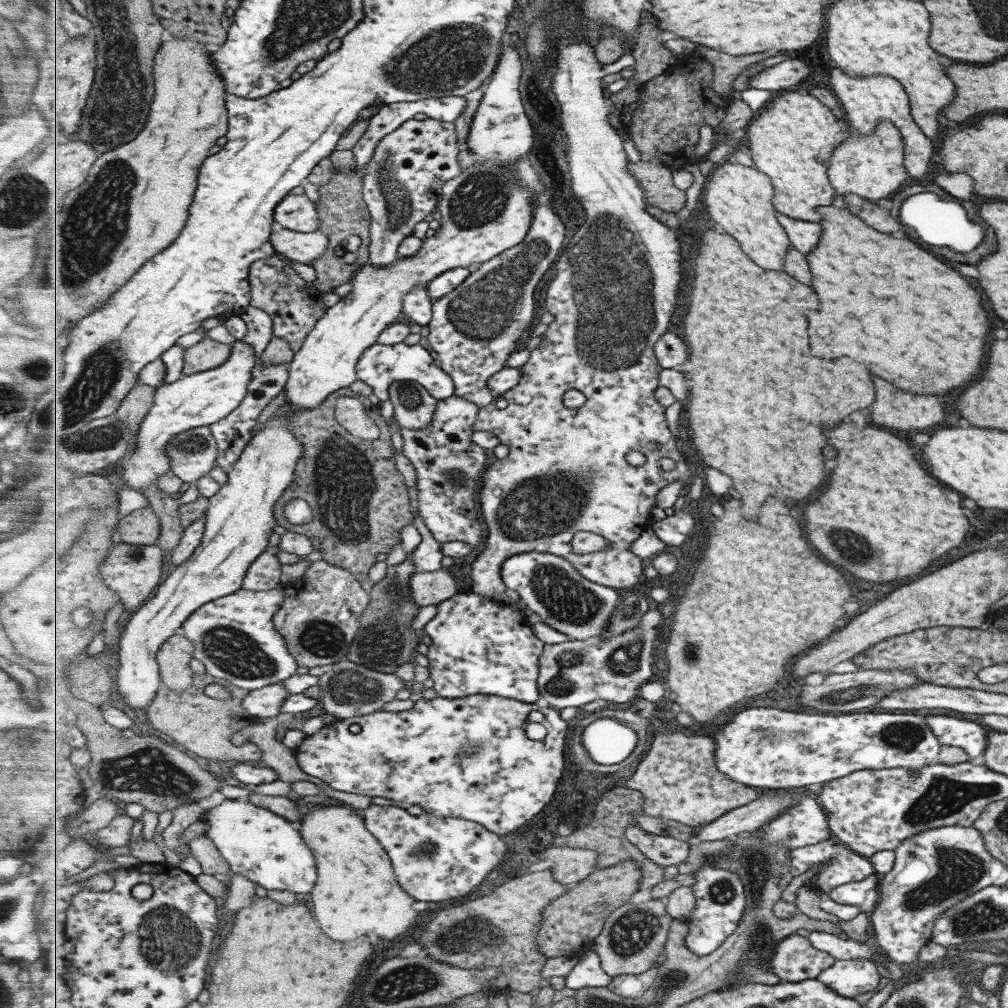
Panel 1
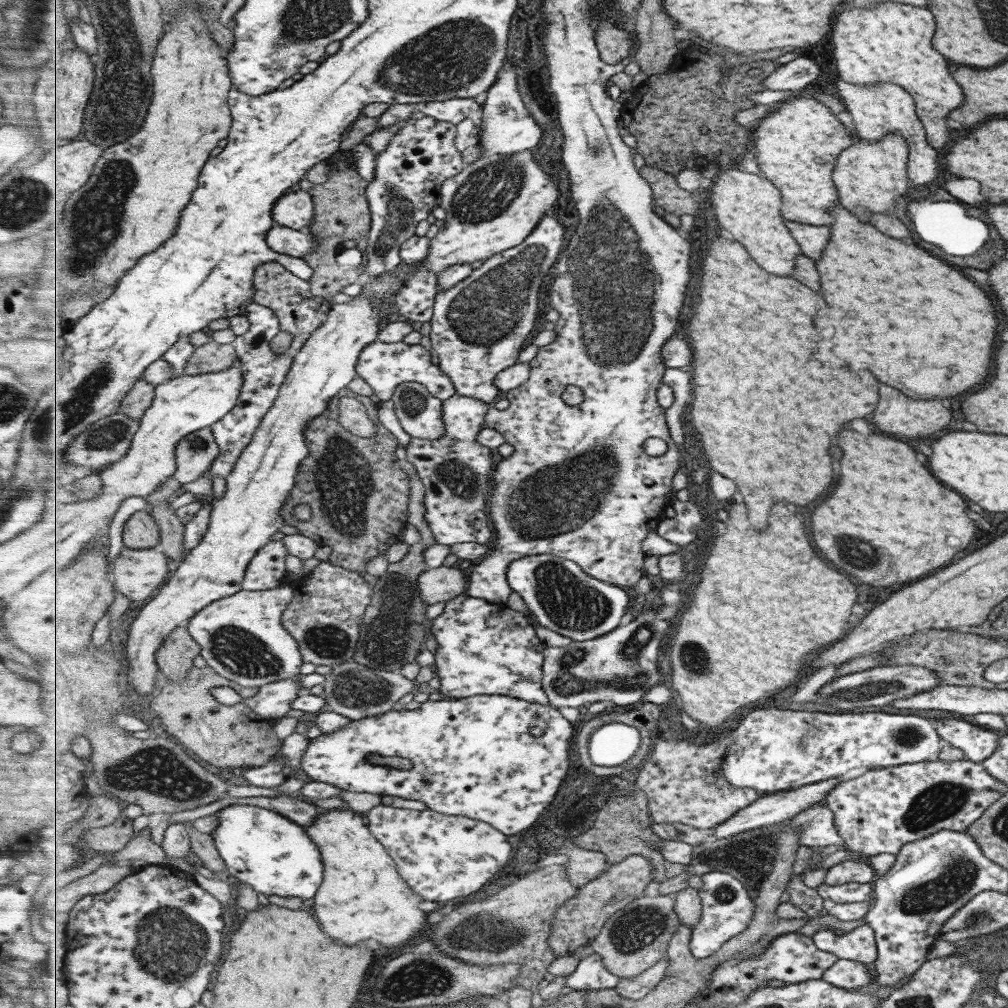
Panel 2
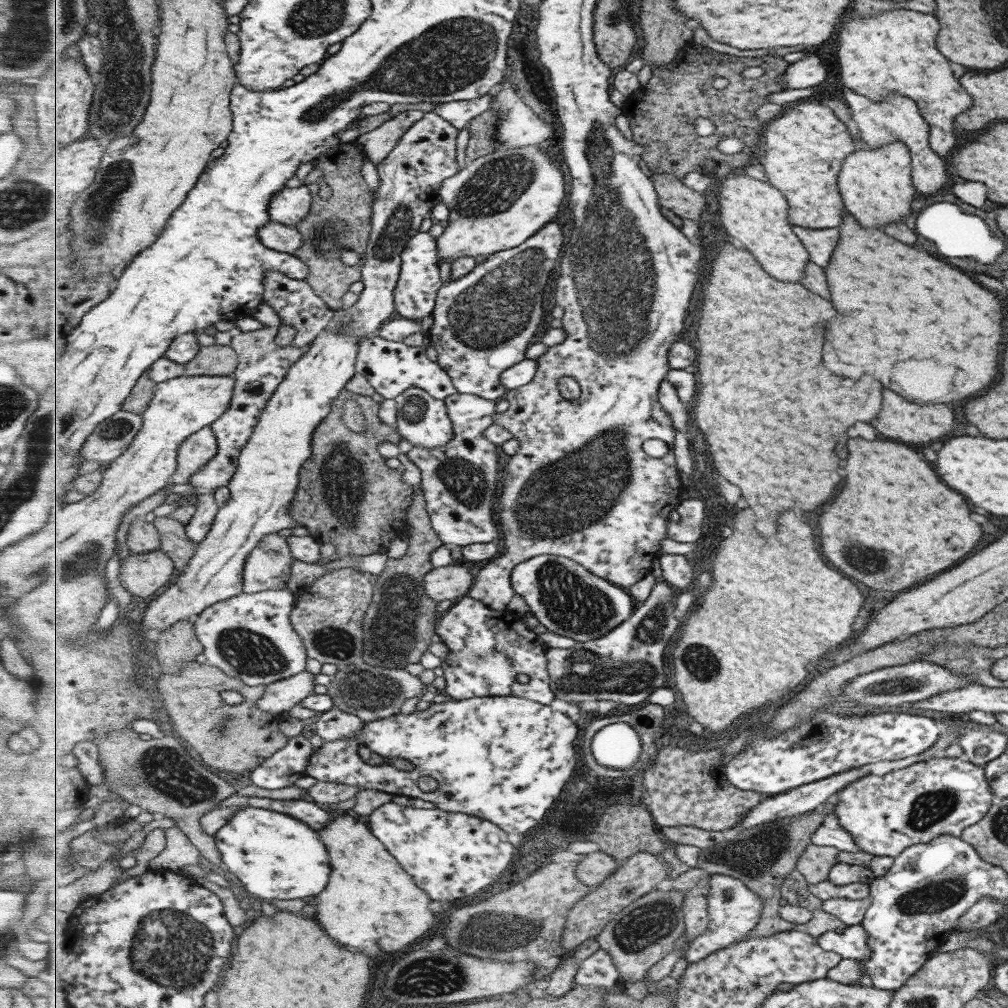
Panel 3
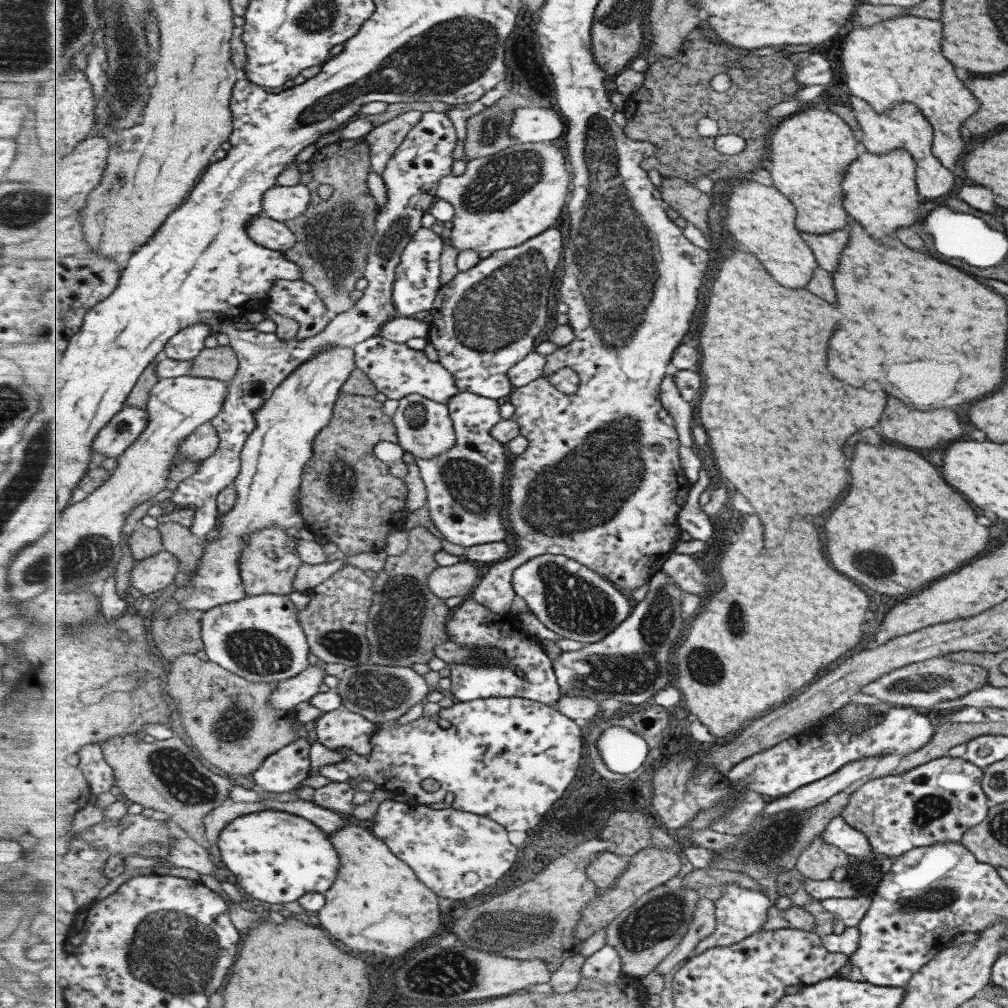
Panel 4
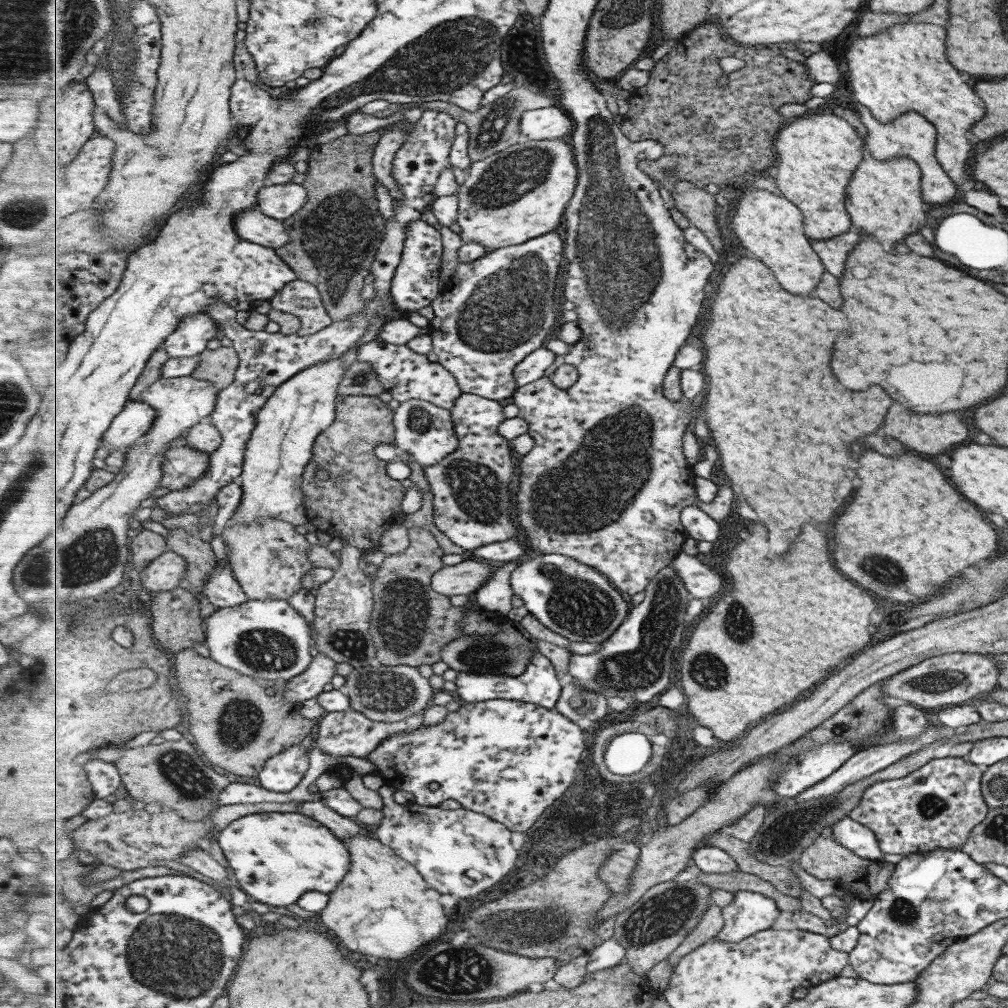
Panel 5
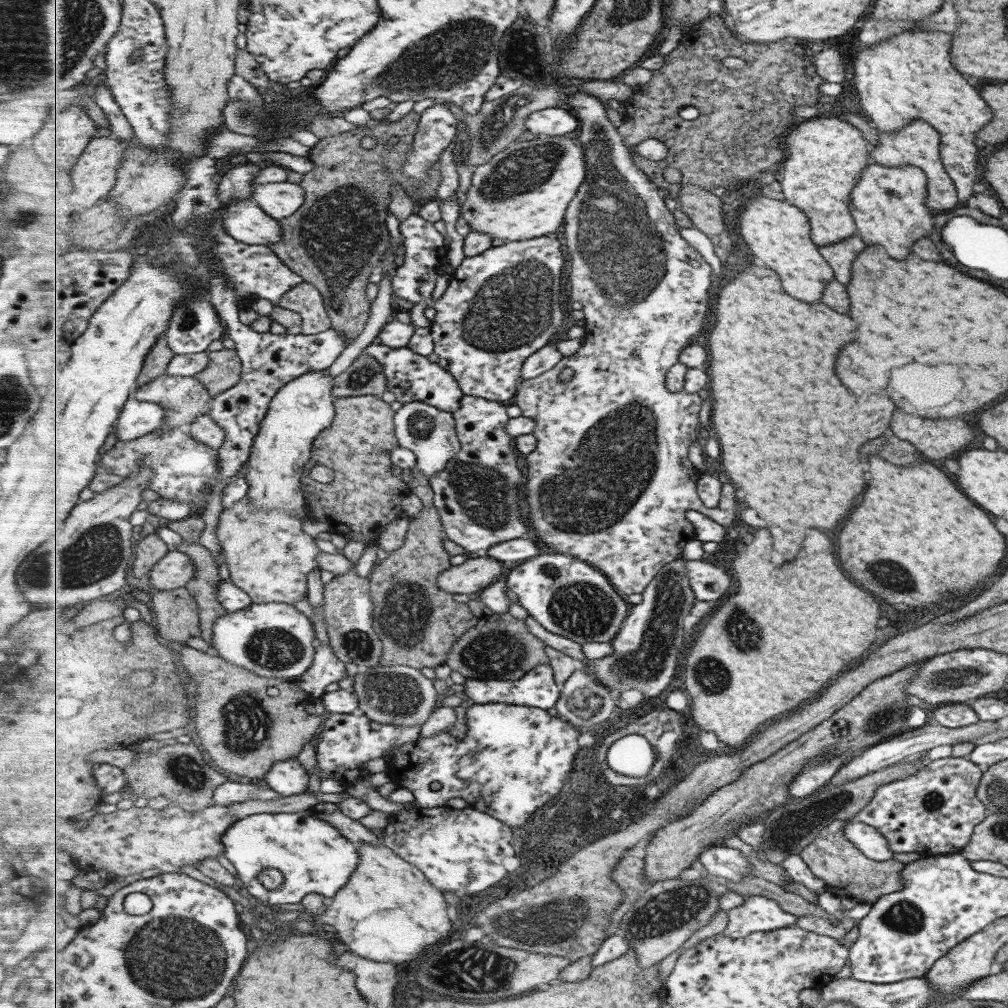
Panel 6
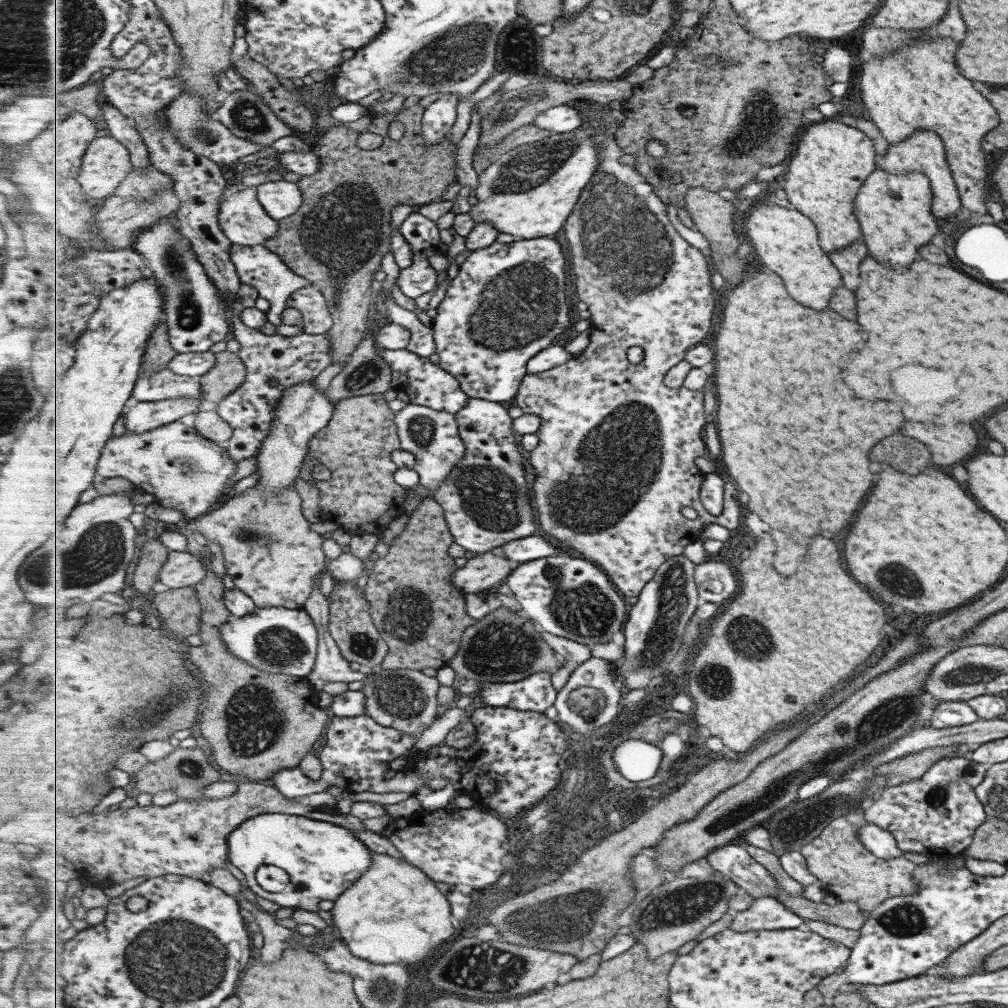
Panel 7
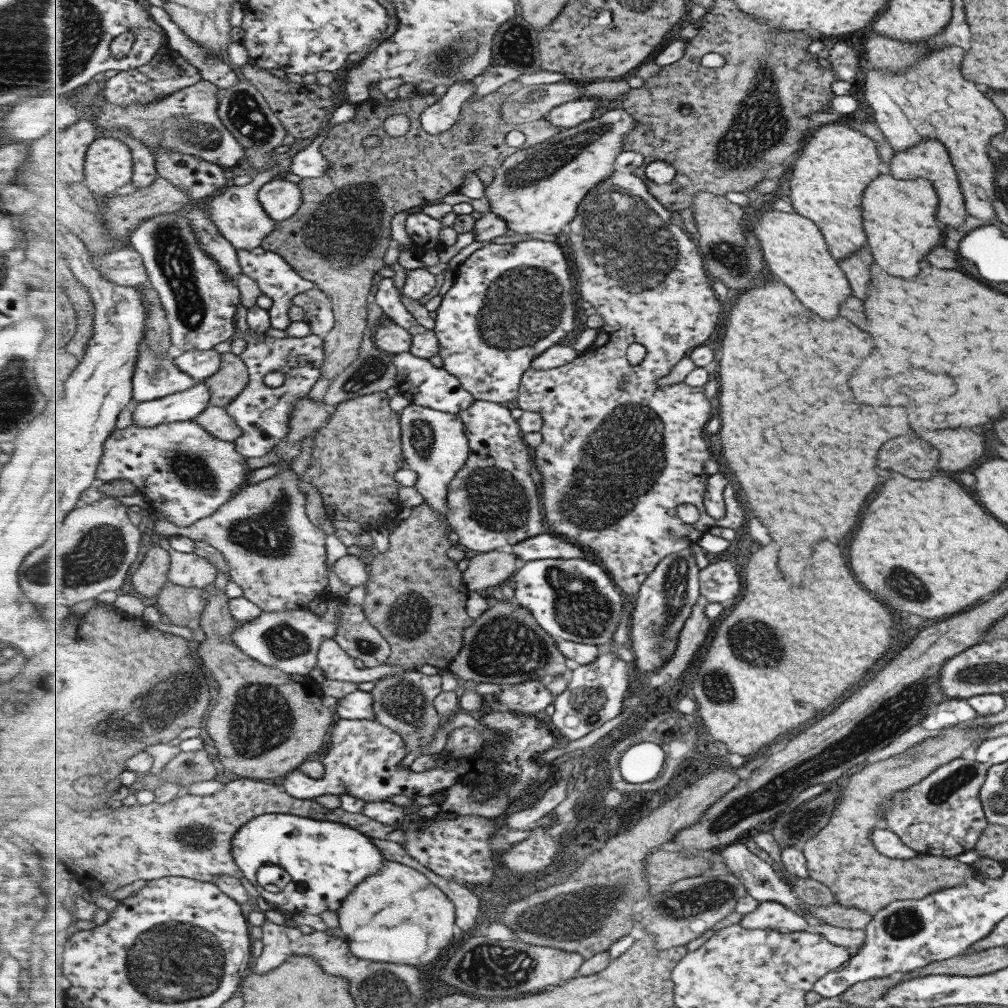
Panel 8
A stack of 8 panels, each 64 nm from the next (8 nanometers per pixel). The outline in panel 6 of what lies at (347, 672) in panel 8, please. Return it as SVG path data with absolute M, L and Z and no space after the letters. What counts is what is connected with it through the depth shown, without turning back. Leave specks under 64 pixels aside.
M313 571L308 578L309 592L308 600L311 608L315 611L314 616L317 618L315 621L316 624L316 634L318 640L320 641L320 646L316 649L316 655L312 667L309 668L307 672L301 677L297 678L297 681L300 681L300 686L305 693L309 694L310 698L319 697L321 698L323 694L327 693L327 686L333 684L333 682L339 682L343 678L352 678L347 674L347 666L345 663L335 655L333 647L329 645L329 633L327 633L327 626L325 626L325 619L322 617L325 616L325 584L322 580L321 574L319 571Z

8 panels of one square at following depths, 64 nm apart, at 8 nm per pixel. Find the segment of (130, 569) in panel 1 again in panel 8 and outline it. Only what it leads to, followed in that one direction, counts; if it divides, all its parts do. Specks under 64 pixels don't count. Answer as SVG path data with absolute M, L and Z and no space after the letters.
M166 537L161 538L157 543L171 554L171 570L169 570L171 583L200 589L215 584L220 571L215 563L199 554L185 554L171 549Z

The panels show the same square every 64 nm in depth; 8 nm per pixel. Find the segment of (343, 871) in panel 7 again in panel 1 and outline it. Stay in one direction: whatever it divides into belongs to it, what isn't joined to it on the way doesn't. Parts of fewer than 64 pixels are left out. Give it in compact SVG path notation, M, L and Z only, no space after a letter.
M227 799L209 809L203 818L210 823L207 835L229 862L232 873L245 876L251 883L266 890L311 894L319 880L317 859L296 824L275 812L249 803Z

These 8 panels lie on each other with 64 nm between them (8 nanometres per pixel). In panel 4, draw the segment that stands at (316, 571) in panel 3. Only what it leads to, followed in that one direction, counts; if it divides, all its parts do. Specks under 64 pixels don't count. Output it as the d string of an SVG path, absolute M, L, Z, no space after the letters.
M373 552L349 555L347 558L343 556L341 559L325 562L325 564L307 564L304 562L295 576L294 584L300 589L313 589L315 586L323 584L325 580L329 580L329 577L341 569L345 563L353 563L359 568L378 573L385 567L387 559L387 553Z

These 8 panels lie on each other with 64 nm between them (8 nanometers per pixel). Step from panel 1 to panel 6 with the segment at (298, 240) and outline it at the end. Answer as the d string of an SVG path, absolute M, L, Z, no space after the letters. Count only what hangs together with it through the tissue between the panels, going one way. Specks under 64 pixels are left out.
M253 197L231 203L224 226L229 236L245 244L271 246L285 238L281 221L269 216Z

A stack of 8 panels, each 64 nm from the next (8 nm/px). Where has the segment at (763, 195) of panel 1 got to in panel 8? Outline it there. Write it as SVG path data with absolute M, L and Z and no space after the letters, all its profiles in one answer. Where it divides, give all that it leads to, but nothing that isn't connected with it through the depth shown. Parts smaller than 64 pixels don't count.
M763 207L758 222L751 228L770 271L779 276L783 283L788 284L793 292L797 292L797 298L807 308L817 312L817 316L821 316L823 320L835 320L831 316L839 316L841 300L849 298L851 290L843 270L828 251L827 241L819 226L796 211L787 213Z

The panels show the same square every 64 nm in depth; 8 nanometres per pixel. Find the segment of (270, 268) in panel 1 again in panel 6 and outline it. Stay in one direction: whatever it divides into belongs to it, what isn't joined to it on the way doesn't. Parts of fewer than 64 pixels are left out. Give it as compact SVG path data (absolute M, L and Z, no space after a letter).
M308 281L293 288L293 291L281 300L280 307L301 314L301 334L315 335L333 328L324 297L320 290Z

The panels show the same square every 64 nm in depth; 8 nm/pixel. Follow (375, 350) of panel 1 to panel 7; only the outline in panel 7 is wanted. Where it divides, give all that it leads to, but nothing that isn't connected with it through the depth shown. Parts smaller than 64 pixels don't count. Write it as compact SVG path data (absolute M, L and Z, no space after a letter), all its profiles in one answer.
M377 347L377 351L391 365L392 388L397 391L397 398L404 401L406 405L419 404L455 416L468 406L470 397L463 391L459 379L440 364L433 364L429 358L419 356L409 349L389 350Z

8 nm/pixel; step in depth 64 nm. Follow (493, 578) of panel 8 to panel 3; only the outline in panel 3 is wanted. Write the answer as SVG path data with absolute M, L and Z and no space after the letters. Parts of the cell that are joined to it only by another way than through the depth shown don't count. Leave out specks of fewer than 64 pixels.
M457 562L453 565L434 568L425 576L424 581L425 588L433 599L457 600L465 597L476 583L476 573L475 569Z

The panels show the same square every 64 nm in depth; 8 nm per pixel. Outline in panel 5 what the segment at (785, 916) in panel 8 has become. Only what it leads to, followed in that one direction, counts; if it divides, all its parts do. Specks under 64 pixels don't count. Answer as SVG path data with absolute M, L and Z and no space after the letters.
M746 891L733 895L733 902L723 908L725 926L715 937L741 942L757 932L773 928L779 922L781 910L773 897Z

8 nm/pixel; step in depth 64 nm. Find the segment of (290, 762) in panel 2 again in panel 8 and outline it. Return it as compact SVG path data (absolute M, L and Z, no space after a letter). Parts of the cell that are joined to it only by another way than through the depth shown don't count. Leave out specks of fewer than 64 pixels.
M337 718L331 733L331 749L322 761L324 776L315 780L300 770L291 772L283 786L298 799L313 800L327 794L349 794L366 802L385 802L387 796L409 797L411 800L431 796L453 787L460 780L457 772L441 770L408 762L408 749L401 735L378 720L345 720Z

